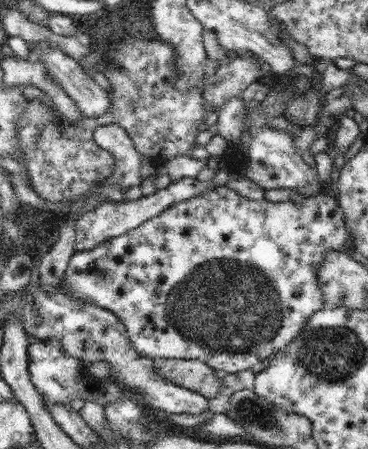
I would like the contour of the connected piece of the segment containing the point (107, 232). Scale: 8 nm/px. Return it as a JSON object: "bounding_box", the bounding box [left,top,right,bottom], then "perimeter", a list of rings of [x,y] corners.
{"bounding_box":[72,177,204,254],"perimeter":[[[183,177],[178,181],[172,182],[166,189],[154,191],[154,195],[143,196],[137,200],[128,200],[124,202],[106,202],[98,206],[94,210],[90,210],[81,215],[79,220],[75,223],[74,245],[72,245],[72,251],[74,254],[81,251],[91,250],[98,245],[118,237],[122,233],[133,230],[135,227],[142,225],[145,221],[148,221],[155,215],[160,215],[164,209],[168,209],[174,201],[180,201],[180,199],[190,199],[199,195],[204,189],[203,185],[198,182],[196,178]]]}

